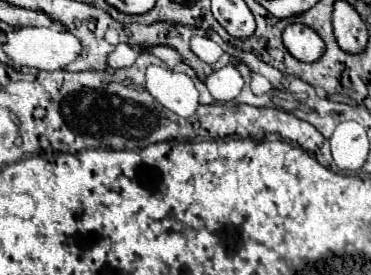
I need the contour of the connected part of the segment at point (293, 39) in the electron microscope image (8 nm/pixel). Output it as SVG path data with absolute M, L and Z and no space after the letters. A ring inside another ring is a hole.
M288 25L282 39L284 39L284 47L290 51L290 55L304 63L318 61L326 51L324 41L318 37L318 33L304 25Z

